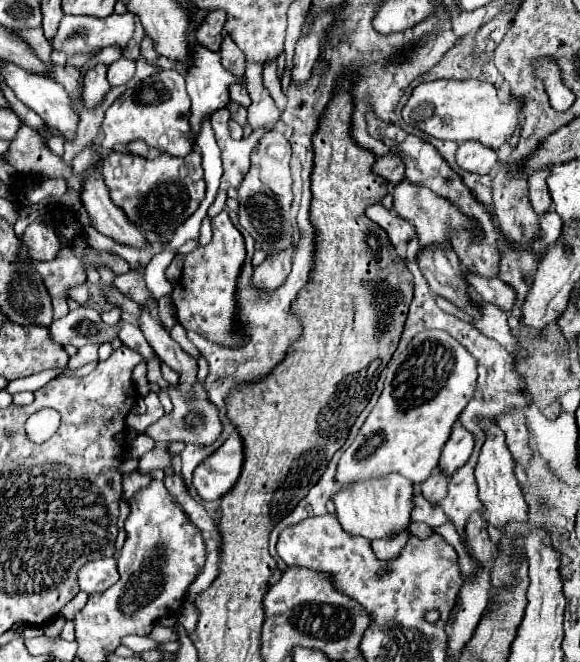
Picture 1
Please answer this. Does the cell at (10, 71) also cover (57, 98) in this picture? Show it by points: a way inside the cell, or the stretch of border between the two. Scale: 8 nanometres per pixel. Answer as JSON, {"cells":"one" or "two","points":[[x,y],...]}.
{"cells":"one","points":[[34,87]]}

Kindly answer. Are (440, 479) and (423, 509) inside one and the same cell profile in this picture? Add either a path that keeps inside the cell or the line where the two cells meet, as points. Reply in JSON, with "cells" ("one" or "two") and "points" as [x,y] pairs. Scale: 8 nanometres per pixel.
{"cells":"two","points":[[418,490],[421,491],[422,496],[424,496],[424,498],[426,498],[428,502],[439,505]]}

